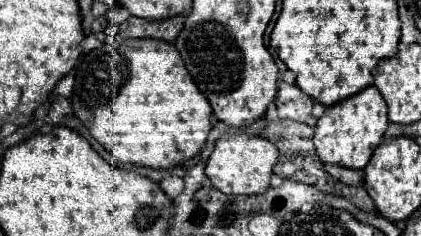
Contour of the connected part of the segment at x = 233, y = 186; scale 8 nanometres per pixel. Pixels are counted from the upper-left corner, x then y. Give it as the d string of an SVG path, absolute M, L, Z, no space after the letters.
M243 132L223 134L215 142L215 150L207 160L205 174L213 182L213 186L225 194L261 194L269 188L269 178L273 174L273 166L279 158L279 150L273 142L261 136L249 136Z

